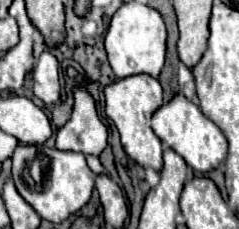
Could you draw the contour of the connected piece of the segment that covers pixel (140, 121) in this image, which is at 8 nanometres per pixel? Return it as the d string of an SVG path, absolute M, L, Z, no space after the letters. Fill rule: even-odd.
M134 74L134 76L128 76L128 78L114 80L114 84L108 84L104 88L104 94L106 94L104 112L116 124L126 154L134 162L138 162L140 166L144 166L144 168L152 166L156 172L160 172L160 168L162 168L162 142L158 140L154 130L150 128L152 112L162 106L162 86L160 86L160 82L154 76Z

